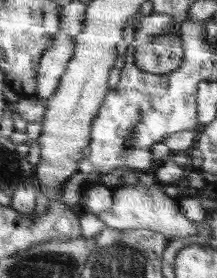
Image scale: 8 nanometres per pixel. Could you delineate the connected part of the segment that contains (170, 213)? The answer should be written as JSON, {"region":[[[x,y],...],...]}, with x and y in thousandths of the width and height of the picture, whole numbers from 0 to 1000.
{"region":[[[654,658],[627,669],[571,665],[521,687],[521,716],[516,748],[452,773],[452,784],[507,820],[544,827],[687,820],[802,856],[857,853],[912,835],[912,813],[885,806],[848,770],[829,770],[829,748],[811,741],[811,727],[783,705],[765,705],[747,676],[714,665],[691,673]]]}

